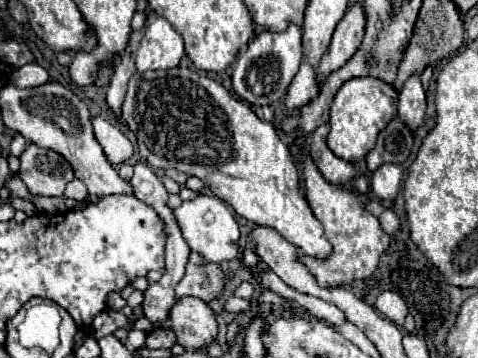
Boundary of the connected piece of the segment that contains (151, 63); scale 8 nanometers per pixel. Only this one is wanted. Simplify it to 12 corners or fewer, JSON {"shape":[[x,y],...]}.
{"shape":[[157,17],[149,23],[137,71],[173,69],[183,37]]}

